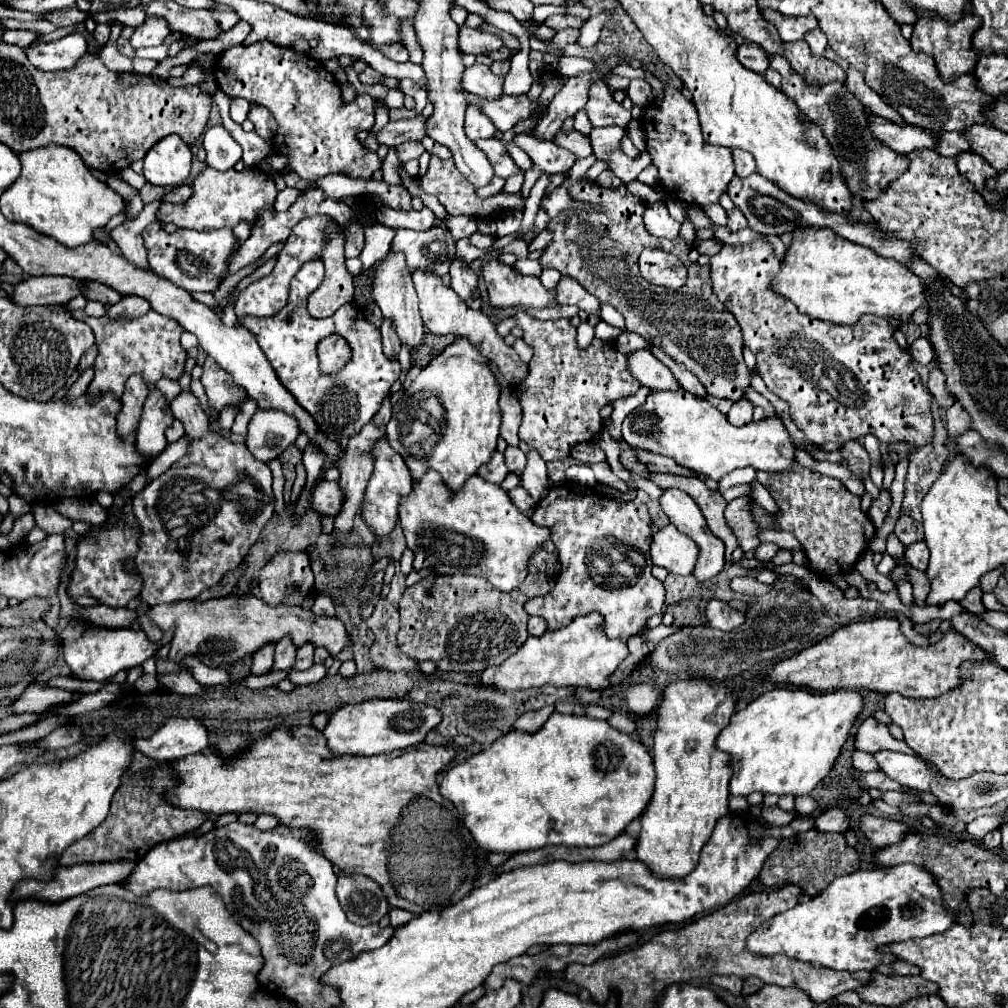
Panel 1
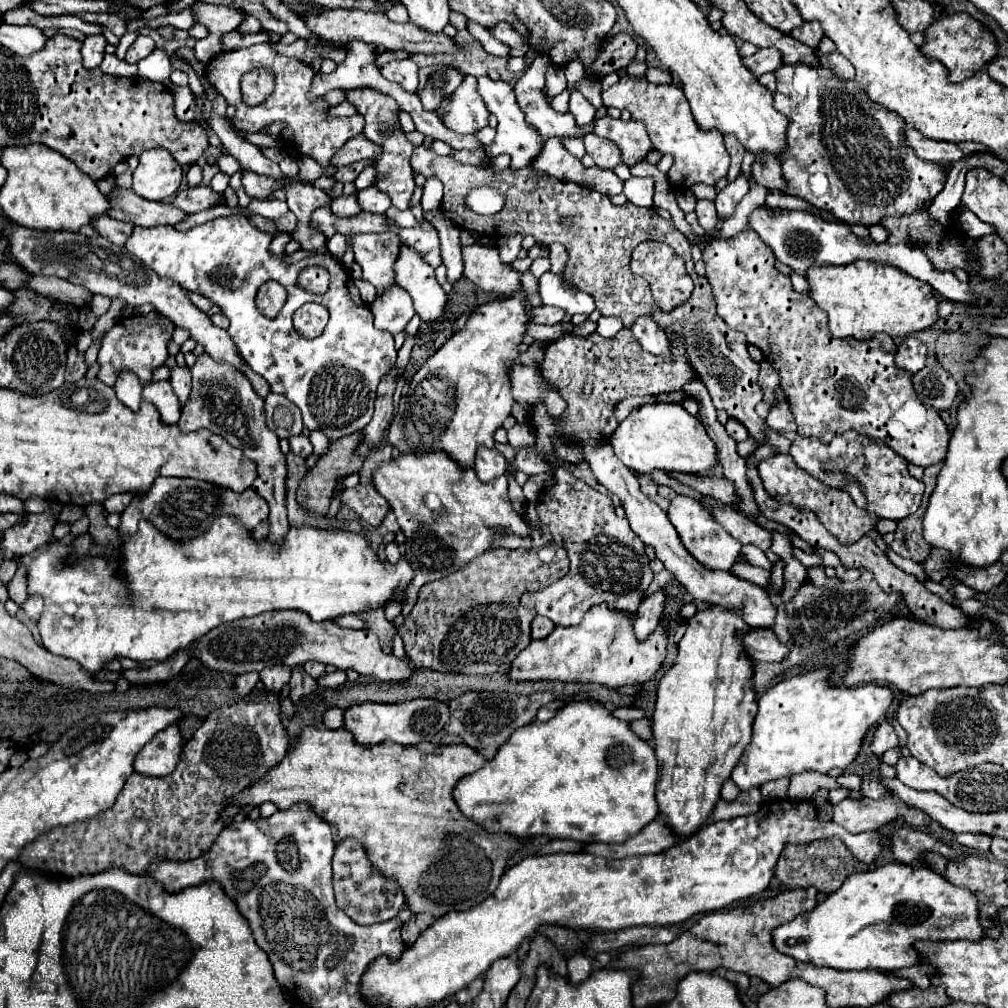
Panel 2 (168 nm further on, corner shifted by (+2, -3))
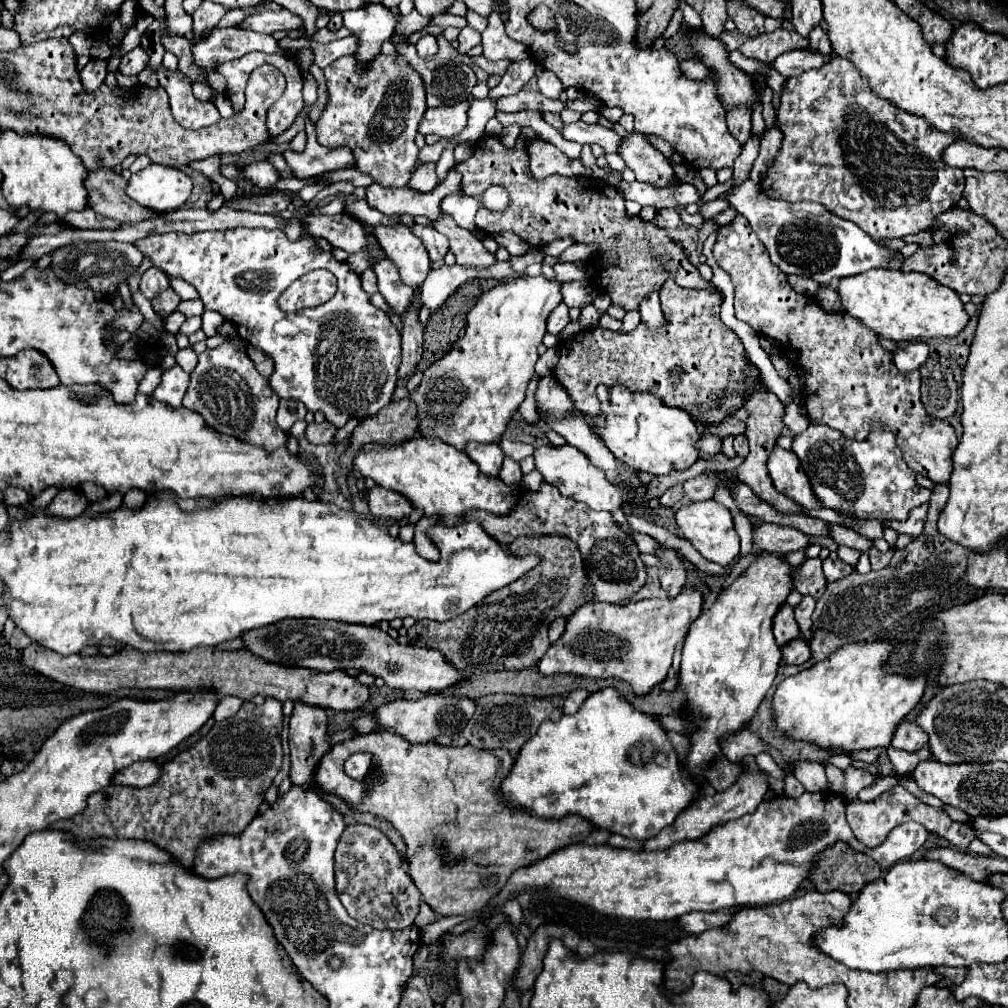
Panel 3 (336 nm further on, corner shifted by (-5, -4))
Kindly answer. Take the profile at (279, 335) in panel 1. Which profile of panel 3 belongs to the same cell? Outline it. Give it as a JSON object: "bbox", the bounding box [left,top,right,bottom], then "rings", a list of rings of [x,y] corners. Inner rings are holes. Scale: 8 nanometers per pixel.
{"bbox":[134,227,400,427],"rings":[[[238,227],[224,231],[200,231],[200,233],[164,233],[164,235],[148,235],[134,243],[146,257],[150,257],[152,265],[160,271],[166,271],[170,277],[182,277],[190,285],[194,285],[200,293],[200,299],[206,309],[218,311],[224,319],[234,321],[238,327],[238,335],[262,349],[266,355],[274,359],[274,375],[270,377],[272,389],[278,397],[298,399],[310,411],[322,411],[326,419],[334,427],[346,425],[350,417],[370,417],[386,407],[392,399],[398,381],[400,367],[400,333],[392,325],[392,321],[370,303],[370,295],[360,287],[360,275],[354,273],[348,263],[336,261],[332,253],[322,251],[314,239],[300,237],[296,241],[288,241],[282,231],[266,231],[264,227]],[[314,269],[328,269],[338,279],[336,295],[318,307],[300,309],[292,315],[282,313],[278,307],[278,297],[304,273]],[[324,339],[324,369],[318,367],[318,345]]]}

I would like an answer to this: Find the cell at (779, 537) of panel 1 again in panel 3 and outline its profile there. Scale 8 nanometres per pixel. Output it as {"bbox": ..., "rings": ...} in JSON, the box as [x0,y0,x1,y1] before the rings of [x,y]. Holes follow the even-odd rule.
{"bbox":[754,523,810,553],"rings":[[[764,523],[754,529],[754,547],[758,551],[778,551],[778,553],[794,553],[806,549],[810,545],[810,537],[794,527],[782,527]]]}

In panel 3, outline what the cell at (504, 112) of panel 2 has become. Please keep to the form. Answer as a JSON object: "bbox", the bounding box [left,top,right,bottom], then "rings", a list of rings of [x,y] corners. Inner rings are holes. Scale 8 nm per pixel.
{"bbox":[528,141,592,179],"rings":[[[532,141],[528,147],[530,153],[530,173],[534,179],[546,179],[552,173],[564,177],[592,177],[592,171],[582,165],[580,159],[570,159],[552,143]]]}

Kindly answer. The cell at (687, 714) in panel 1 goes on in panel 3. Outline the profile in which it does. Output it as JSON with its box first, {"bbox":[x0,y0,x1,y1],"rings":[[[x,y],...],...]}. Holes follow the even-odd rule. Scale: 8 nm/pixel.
{"bbox":[680,551,794,783],"rings":[[[762,551],[758,557],[756,557],[756,561],[752,561],[750,563],[750,567],[748,569],[744,569],[742,571],[742,575],[732,583],[732,585],[728,585],[722,593],[720,593],[720,597],[714,601],[714,605],[708,609],[708,611],[704,611],[692,625],[690,625],[690,631],[688,631],[688,635],[686,635],[686,641],[684,641],[684,647],[682,647],[682,669],[680,669],[680,689],[686,693],[686,697],[688,697],[688,703],[686,703],[686,711],[688,711],[688,715],[692,715],[692,723],[698,727],[698,731],[692,735],[692,749],[690,749],[690,755],[688,755],[688,759],[686,759],[686,769],[688,771],[692,771],[692,773],[698,773],[698,779],[702,779],[702,783],[704,783],[704,777],[702,777],[702,769],[714,759],[714,755],[720,751],[720,745],[718,745],[718,741],[720,741],[720,737],[722,735],[726,735],[726,733],[734,733],[734,731],[740,731],[744,725],[748,725],[750,723],[750,719],[754,717],[754,713],[756,713],[756,709],[758,709],[758,705],[760,705],[760,701],[764,699],[764,695],[766,695],[766,691],[770,689],[770,685],[772,685],[772,681],[774,681],[774,677],[776,677],[776,671],[778,671],[778,663],[780,663],[780,659],[782,659],[782,651],[780,651],[780,647],[776,645],[776,641],[774,641],[774,635],[772,635],[772,619],[774,619],[774,615],[776,615],[776,611],[786,603],[786,597],[794,591],[794,583],[792,583],[792,571],[794,571],[794,567],[792,565],[788,565],[784,559],[782,559],[782,555],[780,553],[768,553],[768,551]]]}

